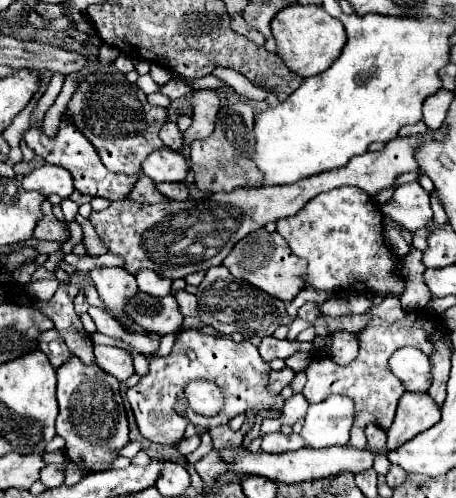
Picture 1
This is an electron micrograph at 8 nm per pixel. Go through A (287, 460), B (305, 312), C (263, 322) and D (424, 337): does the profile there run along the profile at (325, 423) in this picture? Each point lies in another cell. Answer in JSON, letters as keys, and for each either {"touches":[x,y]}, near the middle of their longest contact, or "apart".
{"A":{"touches":[326,447]},"B":"apart","C":"apart","D":{"touches":[340,395]}}

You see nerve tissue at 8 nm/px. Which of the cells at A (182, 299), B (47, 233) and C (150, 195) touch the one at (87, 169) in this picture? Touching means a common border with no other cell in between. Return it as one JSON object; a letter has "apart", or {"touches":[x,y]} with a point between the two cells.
{"A":"apart","B":"apart","C":{"touches":[133,187]}}

